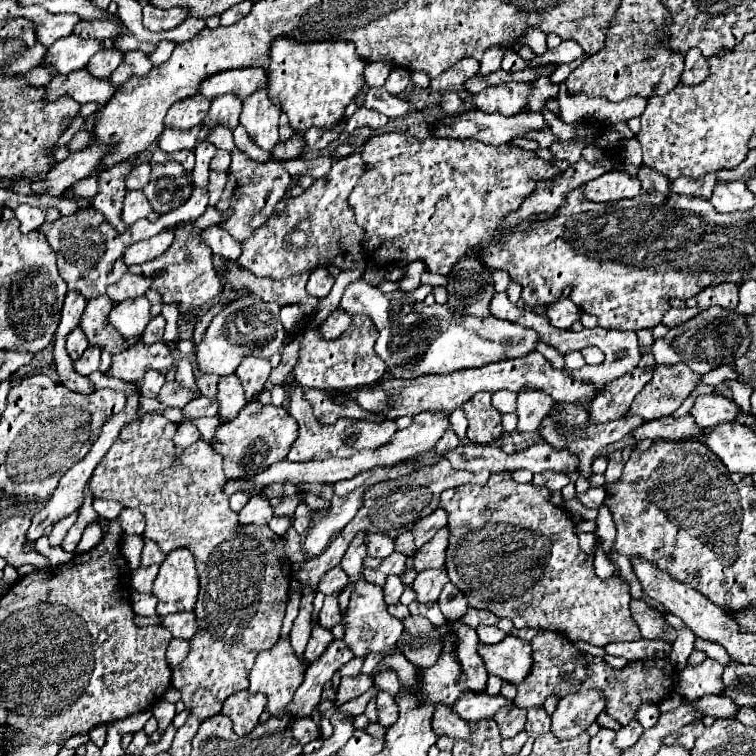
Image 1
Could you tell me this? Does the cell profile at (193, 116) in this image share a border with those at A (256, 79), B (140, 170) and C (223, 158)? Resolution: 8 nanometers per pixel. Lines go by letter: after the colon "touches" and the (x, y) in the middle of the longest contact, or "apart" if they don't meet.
A: touches (205, 96)
B: apart
C: apart

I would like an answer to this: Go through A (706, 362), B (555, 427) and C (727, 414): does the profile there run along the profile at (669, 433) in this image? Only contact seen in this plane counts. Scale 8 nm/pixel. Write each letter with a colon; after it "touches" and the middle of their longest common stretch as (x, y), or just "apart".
A: apart
B: touches (636, 427)
C: touches (695, 423)

